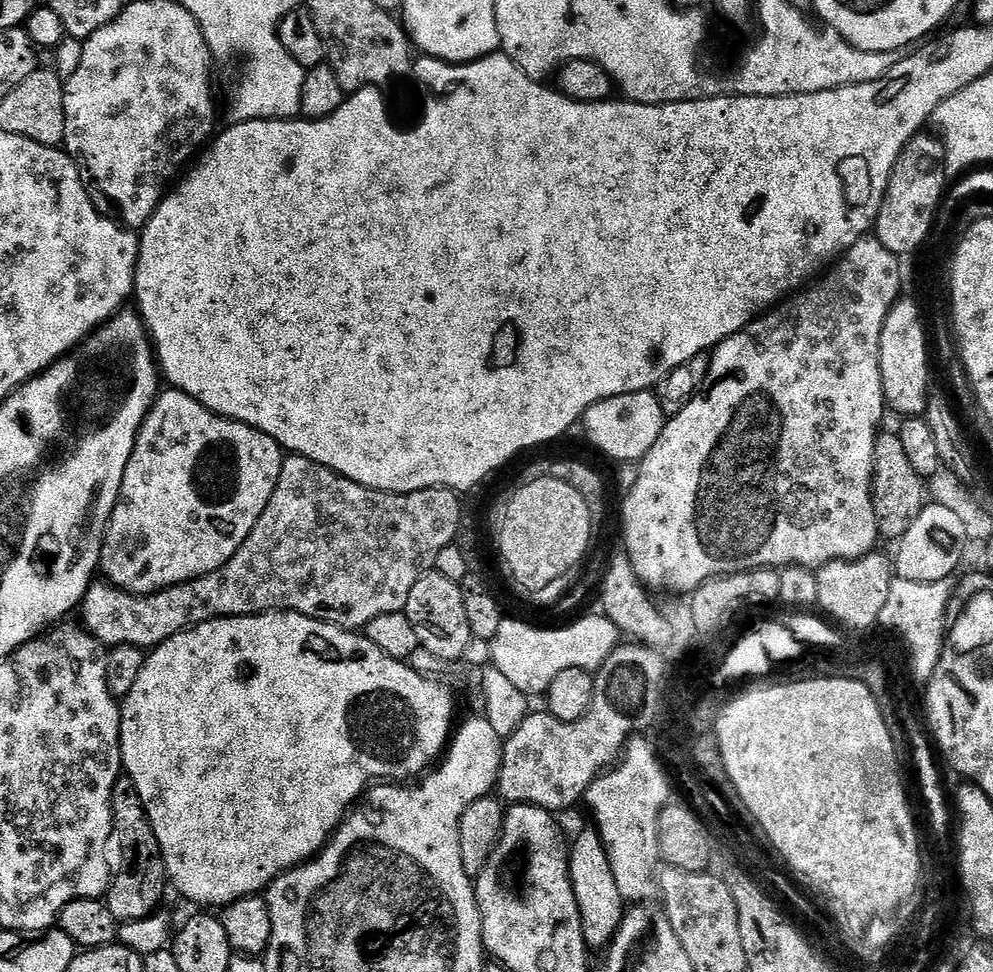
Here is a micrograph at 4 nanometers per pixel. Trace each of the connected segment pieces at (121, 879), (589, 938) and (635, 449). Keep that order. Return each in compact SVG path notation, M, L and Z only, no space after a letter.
M126 774L121 775L112 791L112 826L118 840L120 836L120 868L118 864L118 871L108 886L106 903L117 922L132 924L159 909L156 907L164 896L164 884L166 888L169 878L158 838L154 838L154 830L144 812L142 798L138 798L138 790Z
M588 826L571 841L568 850L568 869L570 882L574 886L574 898L578 902L578 914L582 918L582 938L589 949L607 949L616 937L618 926L624 921L626 902L622 890L618 890L618 881L614 879L614 870L610 870L610 858L595 827Z
M655 391L631 392L614 398L606 398L584 415L584 431L587 443L592 443L600 452L605 452L615 462L641 461L644 455L658 442L658 434L662 434L666 418L662 414L662 406L658 406Z

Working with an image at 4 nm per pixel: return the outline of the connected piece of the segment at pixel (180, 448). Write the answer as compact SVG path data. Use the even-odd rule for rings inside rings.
M161 391L157 395L156 401L152 403L152 409L144 419L143 426L138 430L138 438L134 442L130 462L126 462L126 474L122 478L120 487L120 501L114 506L114 510L110 514L108 529L104 531L104 545L100 551L99 567L102 576L104 572L103 579L124 592L133 592L136 596L149 596L152 592L161 592L163 588L173 588L218 570L223 564L230 562L230 558L234 558L234 554L240 549L242 542L246 542L250 530L254 530L254 522L258 522L258 518L262 518L262 510L266 510L266 506L278 486L278 478L282 474L285 459L286 453L280 444L259 432L257 428L251 428L237 420L229 420L227 416L214 414L184 392Z

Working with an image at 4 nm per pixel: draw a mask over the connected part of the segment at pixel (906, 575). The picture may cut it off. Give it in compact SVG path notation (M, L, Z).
M933 502L924 505L922 514L914 518L910 530L898 541L900 548L894 555L894 572L897 577L910 582L936 583L949 579L951 572L959 569L963 544L967 542L966 527L949 507Z

